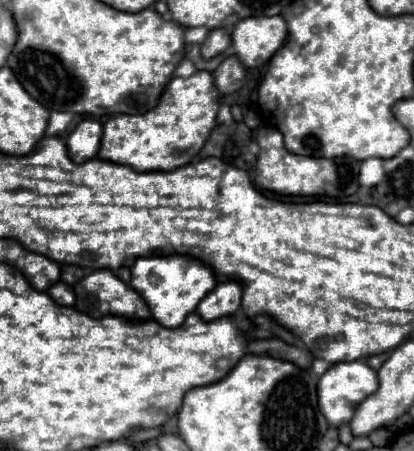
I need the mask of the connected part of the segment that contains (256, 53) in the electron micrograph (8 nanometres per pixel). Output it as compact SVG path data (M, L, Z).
M248 16L236 22L232 30L232 46L246 68L266 64L284 44L288 34L282 16Z

